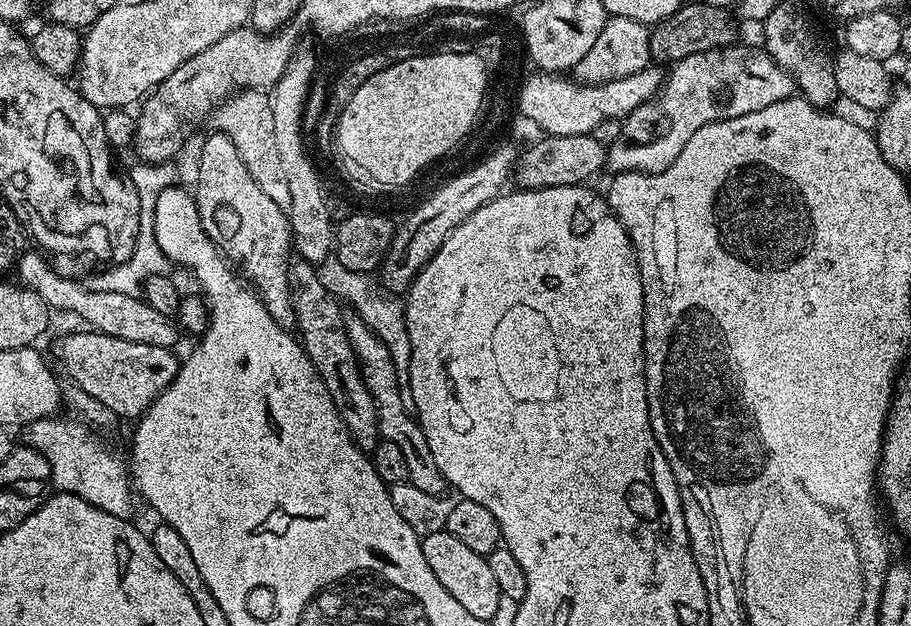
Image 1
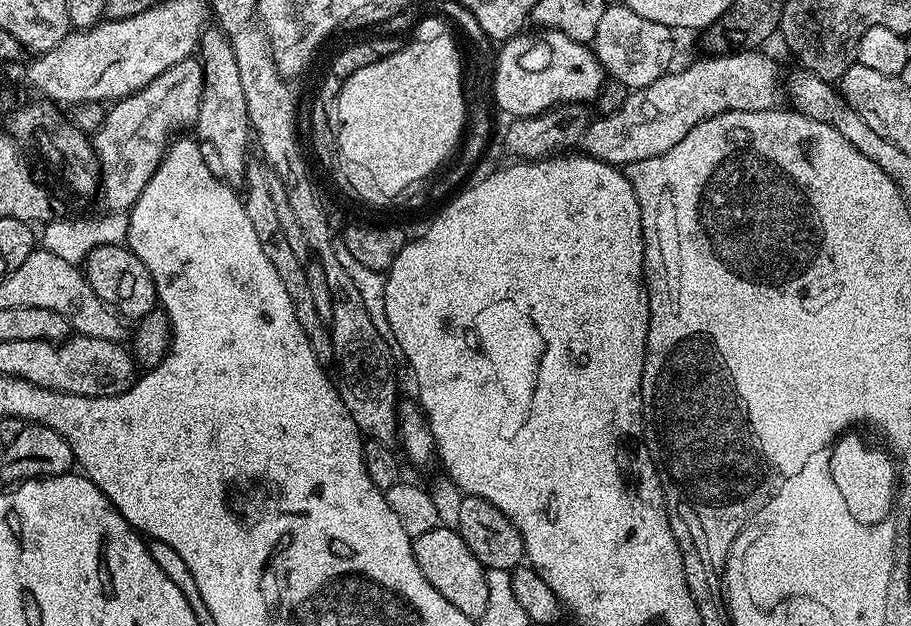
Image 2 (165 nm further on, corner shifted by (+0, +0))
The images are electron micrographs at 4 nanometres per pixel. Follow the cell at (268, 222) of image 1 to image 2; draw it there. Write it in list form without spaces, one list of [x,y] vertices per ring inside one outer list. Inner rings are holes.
[[[219,26],[205,27],[200,35],[198,60],[204,73],[204,89],[198,106],[198,118],[194,125],[194,132],[197,132],[195,135],[203,141],[211,155],[212,152],[216,155],[214,164],[220,179],[233,186],[243,185],[246,165],[250,160],[248,157],[250,125],[246,110],[246,94],[242,78],[238,78],[238,62],[234,62],[234,50]]]

